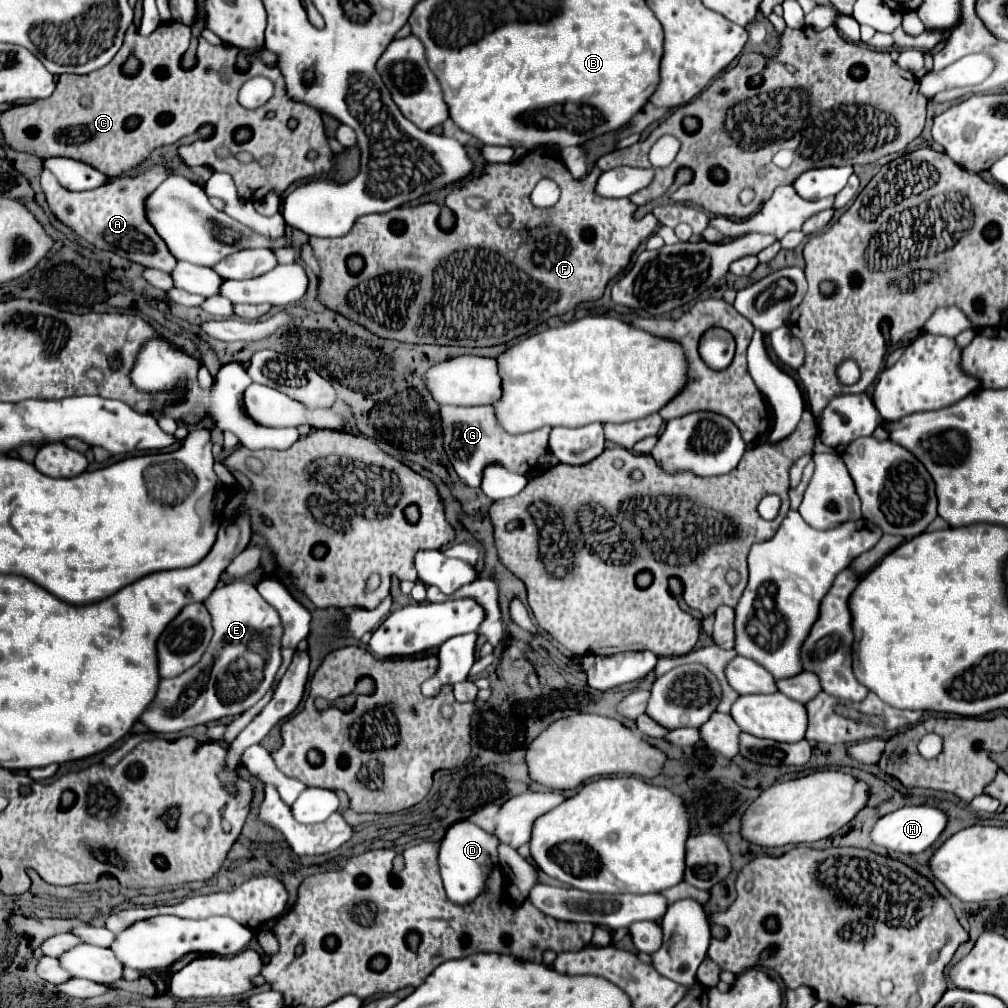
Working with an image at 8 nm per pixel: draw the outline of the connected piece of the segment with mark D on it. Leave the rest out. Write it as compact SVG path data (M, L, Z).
M456 822L454 826L450 826L442 840L438 864L448 900L466 906L488 890L488 876L492 866L500 866L496 836L480 830L478 826L472 826L470 822Z

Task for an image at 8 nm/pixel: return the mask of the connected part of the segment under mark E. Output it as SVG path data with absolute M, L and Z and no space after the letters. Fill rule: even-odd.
M234 580L216 588L204 600L204 606L212 616L214 636L202 658L184 674L160 678L154 700L140 716L140 722L152 732L180 732L226 716L238 716L266 694L280 668L280 620L254 586ZM180 696L182 706L176 706Z

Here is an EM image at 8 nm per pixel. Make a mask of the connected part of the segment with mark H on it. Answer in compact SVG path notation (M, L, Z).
M904 806L900 810L894 810L894 812L878 818L870 832L870 840L872 840L872 844L882 846L892 852L918 854L936 842L936 838L944 830L944 826L946 826L946 814L942 810L932 808L932 806Z

